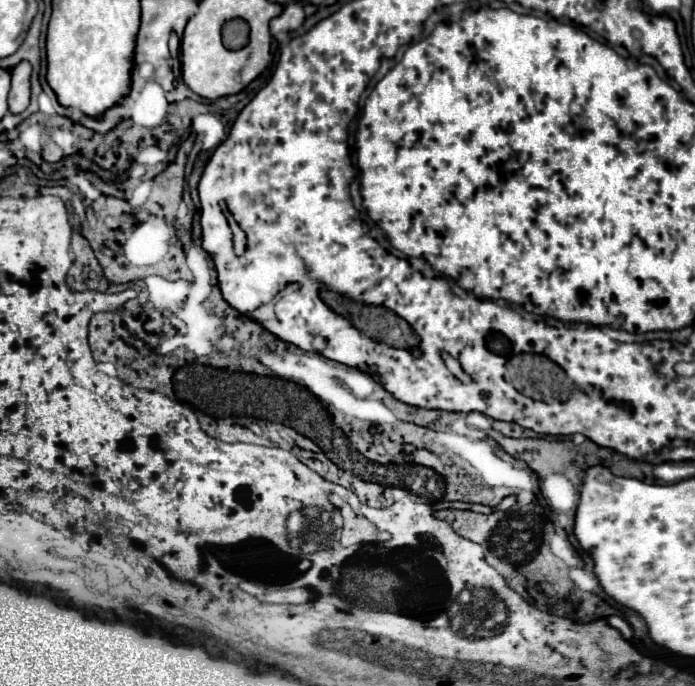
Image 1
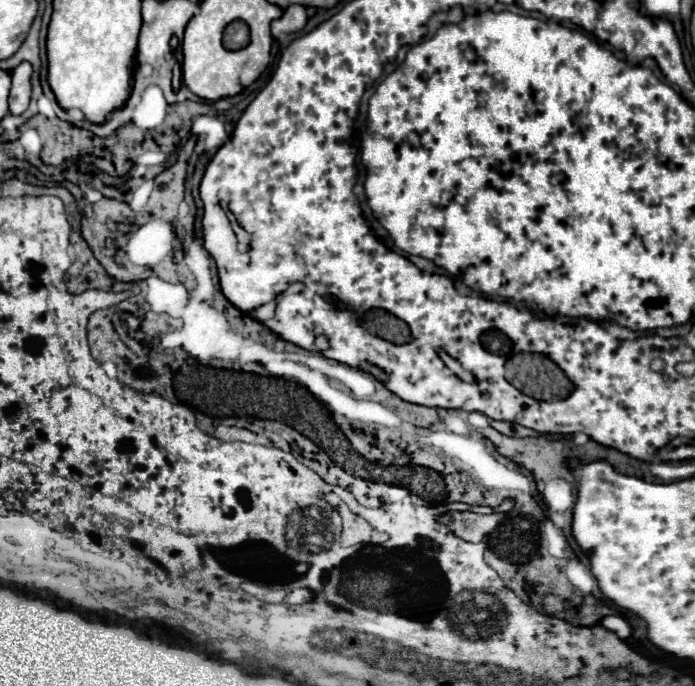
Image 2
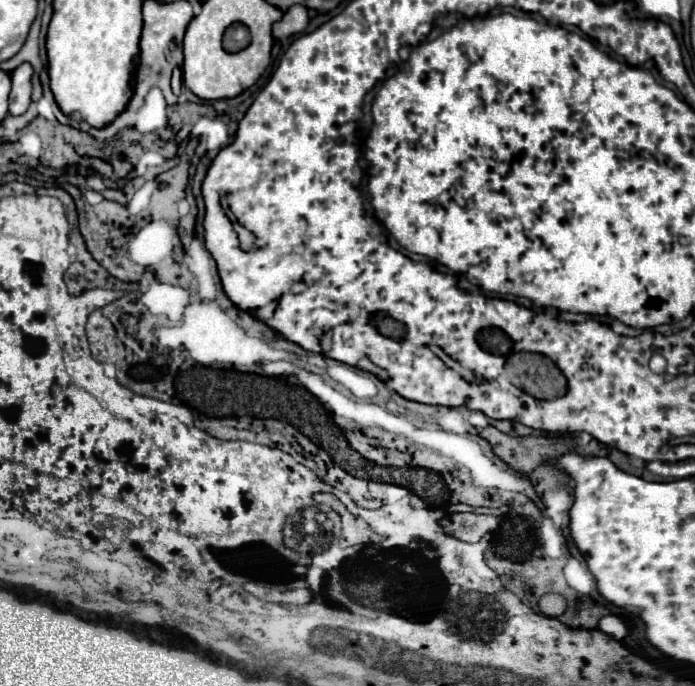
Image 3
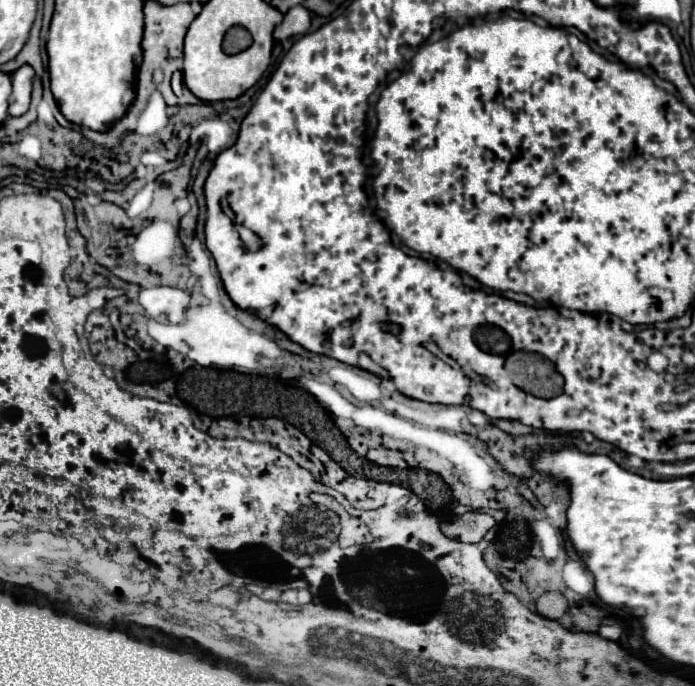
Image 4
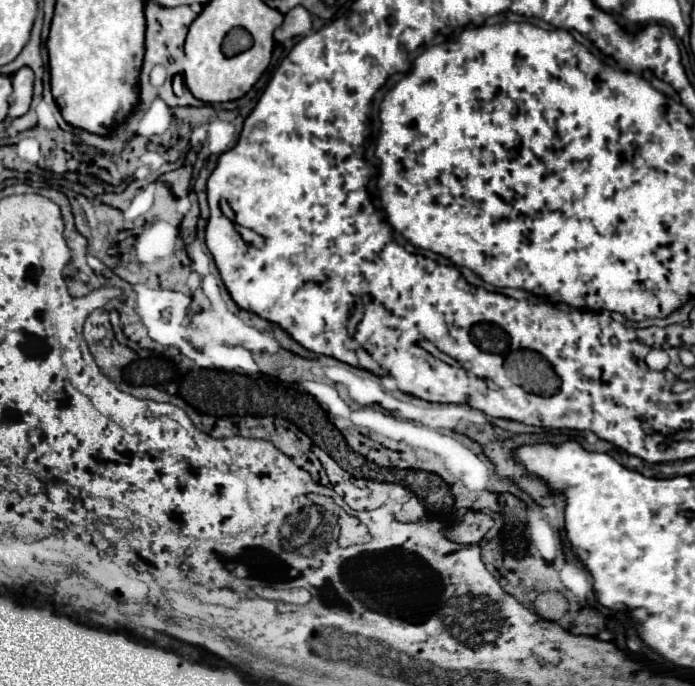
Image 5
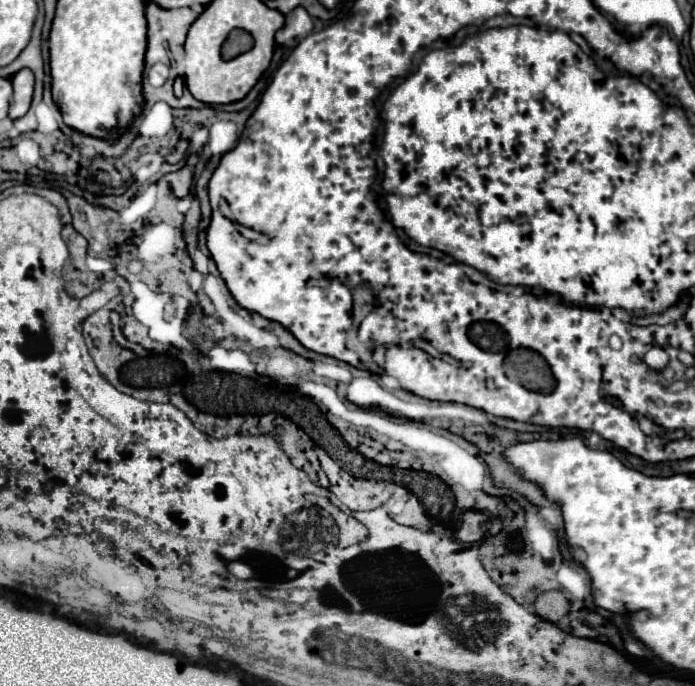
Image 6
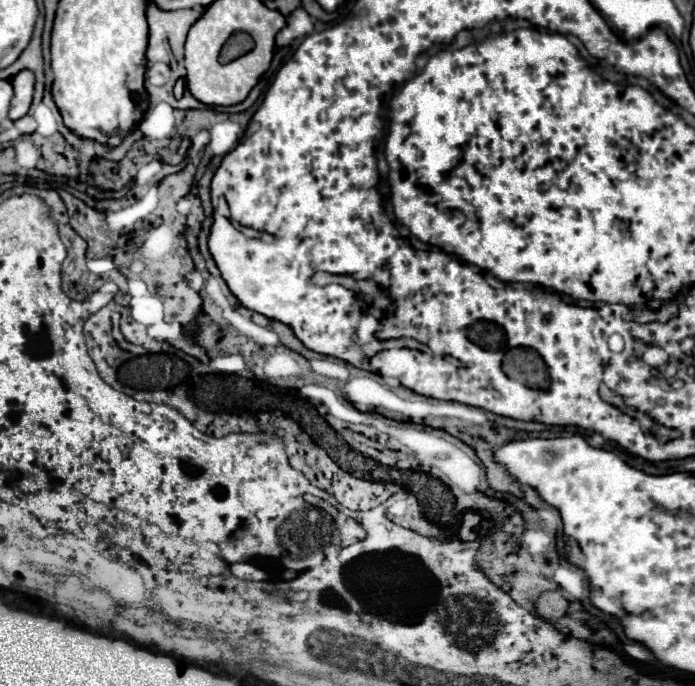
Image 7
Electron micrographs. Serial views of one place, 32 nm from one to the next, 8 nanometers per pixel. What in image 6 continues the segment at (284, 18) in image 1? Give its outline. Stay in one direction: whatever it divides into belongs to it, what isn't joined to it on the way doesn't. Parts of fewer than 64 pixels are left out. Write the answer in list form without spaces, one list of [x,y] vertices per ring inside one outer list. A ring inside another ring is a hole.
[[[294,8],[288,16],[286,16],[286,24],[284,28],[280,28],[276,32],[276,42],[278,44],[286,44],[288,40],[294,38],[304,38],[312,32],[312,18],[304,8]]]

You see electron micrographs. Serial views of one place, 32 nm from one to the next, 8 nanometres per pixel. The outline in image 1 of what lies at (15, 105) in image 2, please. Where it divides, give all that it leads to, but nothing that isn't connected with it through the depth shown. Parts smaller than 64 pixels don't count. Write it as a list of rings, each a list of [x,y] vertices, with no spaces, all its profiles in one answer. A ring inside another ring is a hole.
[[[20,62],[16,68],[10,70],[12,74],[12,90],[8,96],[8,106],[12,114],[20,114],[30,104],[30,74],[32,66],[30,62]]]

